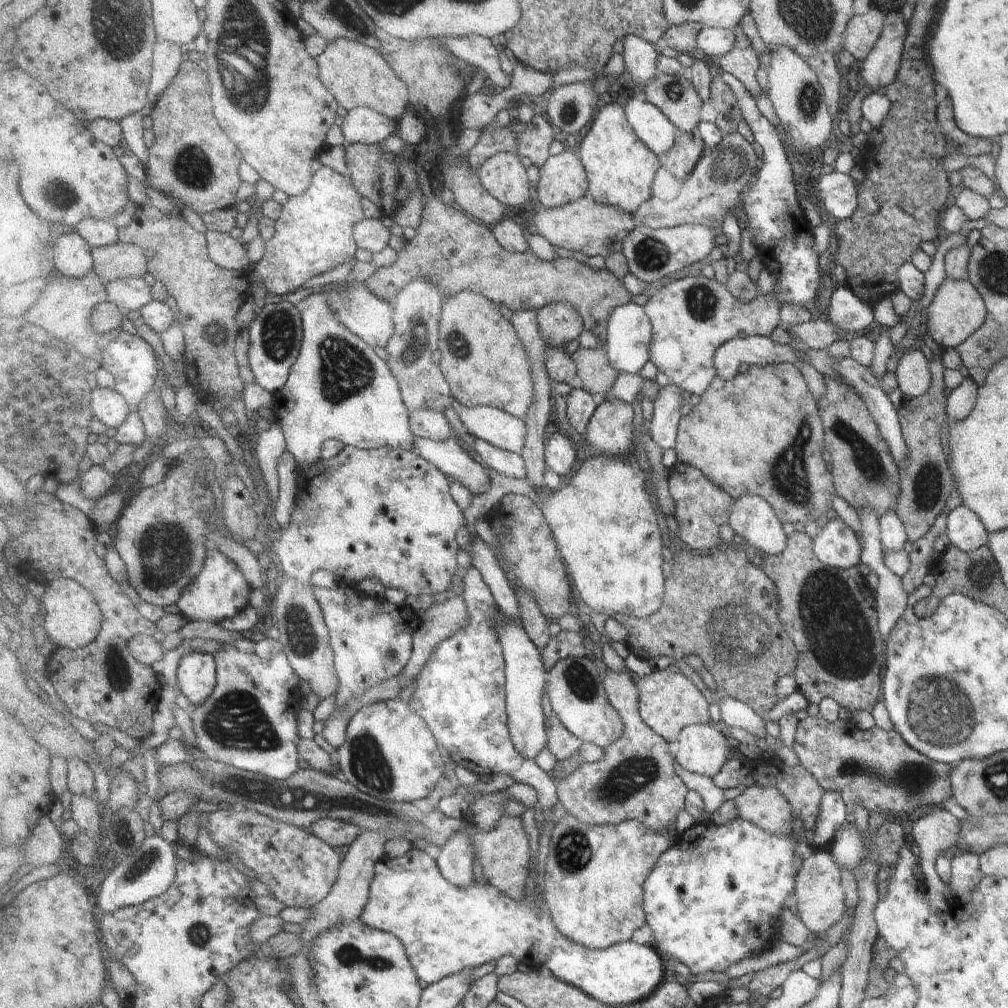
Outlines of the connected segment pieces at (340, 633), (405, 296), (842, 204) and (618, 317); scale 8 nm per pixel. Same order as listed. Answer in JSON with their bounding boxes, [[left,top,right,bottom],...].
[[314,583,421,708],[386,281,455,414],[810,172,856,220],[605,303,654,374]]

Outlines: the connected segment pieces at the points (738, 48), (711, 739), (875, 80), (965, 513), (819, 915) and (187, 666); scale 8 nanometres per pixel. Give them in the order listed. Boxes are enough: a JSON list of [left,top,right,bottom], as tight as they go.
[[719,25,766,98],[675,723,734,777],[855,12,906,92],[945,504,988,552],[794,850,846,934],[177,648,218,704]]

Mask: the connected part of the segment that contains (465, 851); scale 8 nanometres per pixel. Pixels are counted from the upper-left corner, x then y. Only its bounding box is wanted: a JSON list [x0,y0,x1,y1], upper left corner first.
[436,833,475,888]

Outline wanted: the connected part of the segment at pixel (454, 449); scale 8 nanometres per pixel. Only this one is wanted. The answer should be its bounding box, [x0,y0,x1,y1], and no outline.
[414,436,491,495]

